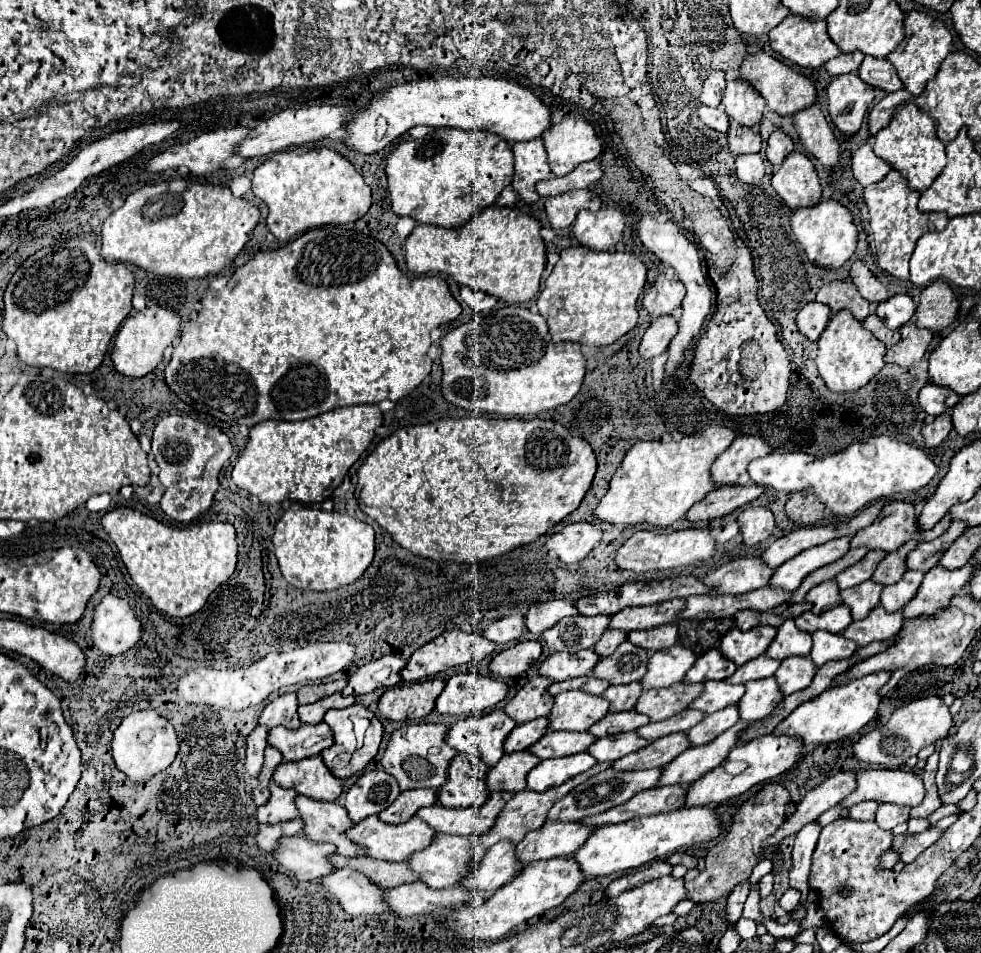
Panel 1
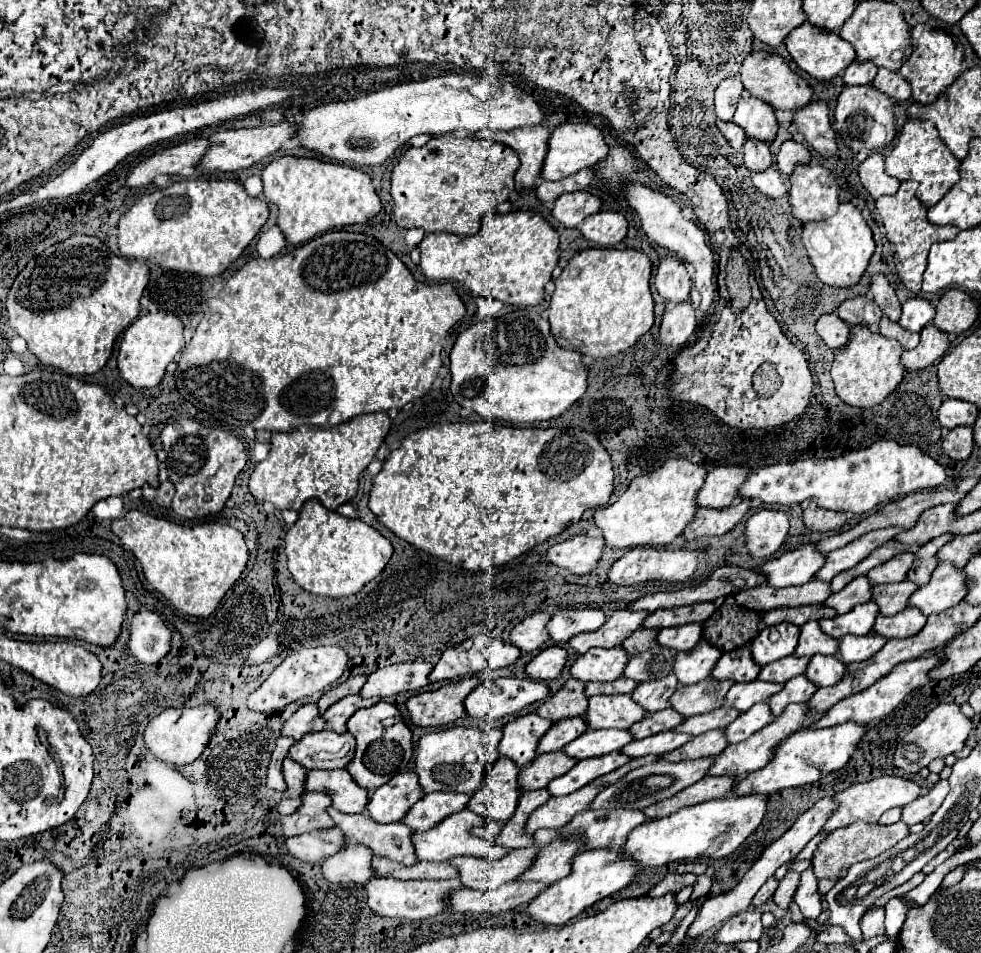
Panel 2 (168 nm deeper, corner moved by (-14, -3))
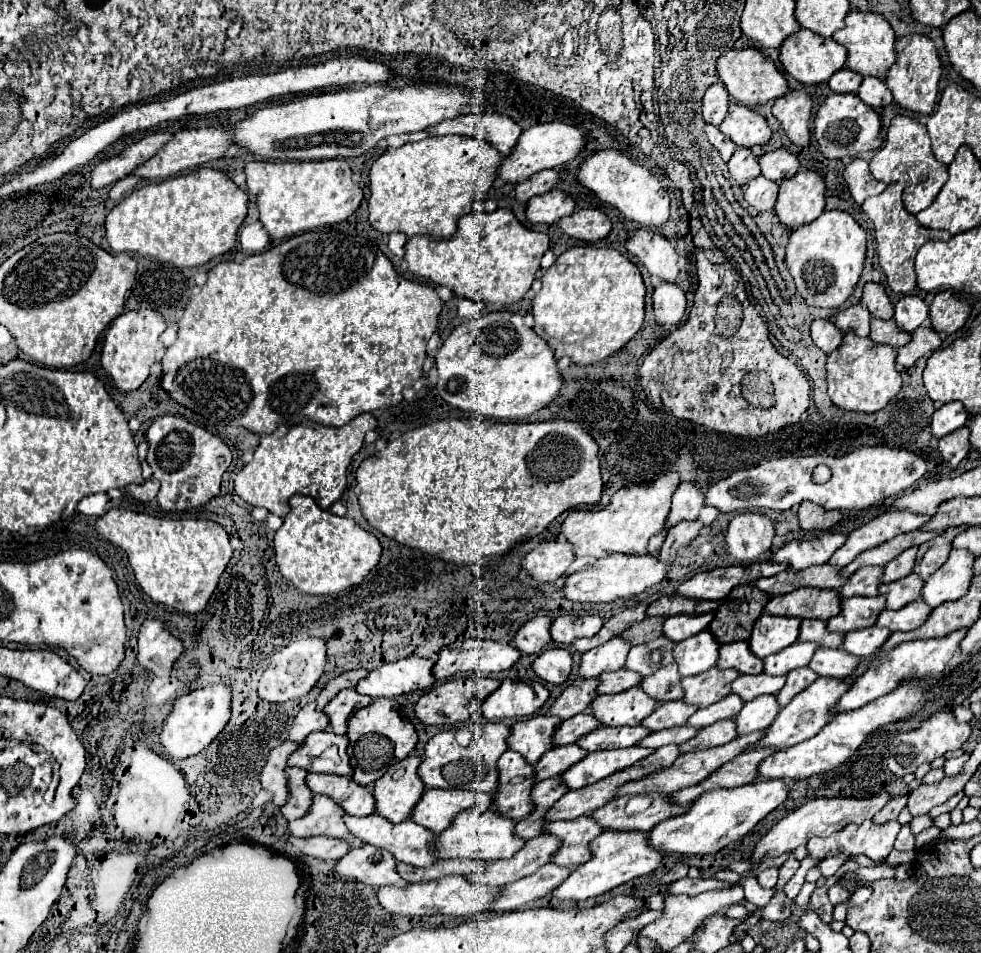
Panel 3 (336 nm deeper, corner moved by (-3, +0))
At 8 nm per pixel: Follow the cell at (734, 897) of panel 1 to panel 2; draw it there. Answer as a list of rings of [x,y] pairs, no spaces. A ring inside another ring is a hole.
[[[769,877],[769,879],[763,883],[763,887],[757,891],[757,895],[755,895],[755,899],[753,899],[753,905],[755,905],[755,907],[761,907],[767,899],[771,899],[771,895],[773,895],[775,889],[777,889],[777,885],[779,885],[779,881],[777,881],[775,877]]]

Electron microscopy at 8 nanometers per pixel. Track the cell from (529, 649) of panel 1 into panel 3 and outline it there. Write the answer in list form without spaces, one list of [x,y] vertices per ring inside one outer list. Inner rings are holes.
[[[550,648],[542,654],[538,654],[532,662],[532,670],[550,684],[562,684],[572,668],[572,658],[568,650],[562,648]]]

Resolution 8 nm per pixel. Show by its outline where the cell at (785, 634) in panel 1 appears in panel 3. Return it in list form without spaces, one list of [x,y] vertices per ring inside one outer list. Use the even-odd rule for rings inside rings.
[[[802,620],[798,642],[816,642],[824,648],[840,648],[844,634],[832,634],[822,620]]]

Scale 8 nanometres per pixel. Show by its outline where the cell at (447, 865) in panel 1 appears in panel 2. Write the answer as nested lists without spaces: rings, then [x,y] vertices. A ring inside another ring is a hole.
[[[535,845],[527,849],[511,849],[507,857],[499,861],[491,859],[477,859],[477,857],[455,857],[451,863],[459,869],[459,879],[469,889],[497,889],[503,883],[515,881],[531,867],[531,861],[537,857]]]

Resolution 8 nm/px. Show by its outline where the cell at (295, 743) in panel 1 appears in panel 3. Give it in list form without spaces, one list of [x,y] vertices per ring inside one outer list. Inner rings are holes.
[[[312,732],[288,758],[288,766],[304,768],[306,772],[332,772],[352,776],[350,758],[346,754],[348,738],[332,732]]]

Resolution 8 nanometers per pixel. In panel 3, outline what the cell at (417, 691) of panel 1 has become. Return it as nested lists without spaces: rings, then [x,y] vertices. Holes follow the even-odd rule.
[[[464,676],[448,680],[446,684],[432,688],[414,706],[416,718],[422,724],[458,724],[466,722],[470,714],[470,700],[482,698],[488,690],[494,690],[498,680],[478,678],[478,676]]]

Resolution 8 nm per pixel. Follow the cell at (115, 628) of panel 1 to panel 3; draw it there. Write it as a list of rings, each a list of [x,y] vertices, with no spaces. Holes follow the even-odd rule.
[[[144,620],[138,632],[138,662],[156,676],[170,676],[174,660],[182,654],[182,644],[168,634],[158,620]]]

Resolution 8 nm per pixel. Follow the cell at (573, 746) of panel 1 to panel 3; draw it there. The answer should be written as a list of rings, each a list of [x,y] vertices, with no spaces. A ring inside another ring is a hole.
[[[600,726],[590,734],[584,734],[576,740],[576,744],[586,752],[596,750],[612,750],[612,748],[628,748],[640,742],[640,738],[648,736],[650,732],[644,726],[628,726],[628,728],[608,728]]]

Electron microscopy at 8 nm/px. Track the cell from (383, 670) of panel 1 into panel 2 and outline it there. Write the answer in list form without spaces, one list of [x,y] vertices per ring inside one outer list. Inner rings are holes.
[[[409,661],[397,663],[383,669],[377,669],[369,675],[367,683],[361,689],[361,697],[391,697],[403,691],[419,691],[429,685],[429,673],[433,665],[427,661]]]

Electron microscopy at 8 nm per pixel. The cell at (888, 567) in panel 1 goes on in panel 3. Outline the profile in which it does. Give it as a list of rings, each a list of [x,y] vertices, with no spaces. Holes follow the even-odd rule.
[[[950,526],[950,528],[946,528],[942,534],[936,536],[934,544],[932,544],[930,548],[926,548],[926,550],[918,556],[918,560],[916,560],[916,564],[914,564],[914,572],[916,572],[922,580],[926,580],[932,572],[936,572],[936,570],[946,562],[948,552],[952,550],[952,538],[954,538],[960,530],[964,530],[964,526]]]

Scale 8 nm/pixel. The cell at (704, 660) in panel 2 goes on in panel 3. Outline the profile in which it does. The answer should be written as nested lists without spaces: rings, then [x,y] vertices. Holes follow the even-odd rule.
[[[708,630],[678,642],[672,650],[672,656],[678,664],[680,676],[694,676],[710,670],[716,664],[718,648],[720,644],[712,638]]]

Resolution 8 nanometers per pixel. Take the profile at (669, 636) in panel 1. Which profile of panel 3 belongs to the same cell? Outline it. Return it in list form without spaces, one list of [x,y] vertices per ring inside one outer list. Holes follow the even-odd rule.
[[[708,612],[708,614],[680,614],[680,616],[672,616],[672,618],[666,618],[664,620],[664,636],[672,642],[682,642],[684,638],[688,636],[694,636],[702,630],[708,628],[708,624],[712,622],[714,618],[714,612]]]

